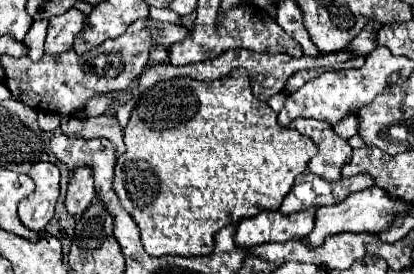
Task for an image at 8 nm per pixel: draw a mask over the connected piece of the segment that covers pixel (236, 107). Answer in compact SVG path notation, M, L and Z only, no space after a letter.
M235 68L235 74L229 74L221 80L215 80L211 84L207 82L197 82L191 80L187 76L183 78L173 78L169 82L159 82L151 88L147 88L145 92L141 92L141 96L135 102L131 120L125 128L125 146L127 152L117 160L115 164L115 178L113 178L113 190L117 192L121 206L125 206L125 210L129 210L129 214L133 216L133 220L137 222L139 230L141 230L141 242L143 248L151 254L151 256L205 256L213 252L215 246L215 234L235 222L241 222L243 218L251 218L263 210L267 210L271 206L271 210L279 210L283 198L289 194L289 190L293 188L293 180L303 174L307 170L307 162L317 154L317 146L309 136L299 134L293 128L283 128L277 124L277 114L269 108L267 102L257 100L251 94L251 82L249 82L249 74L243 68Z

